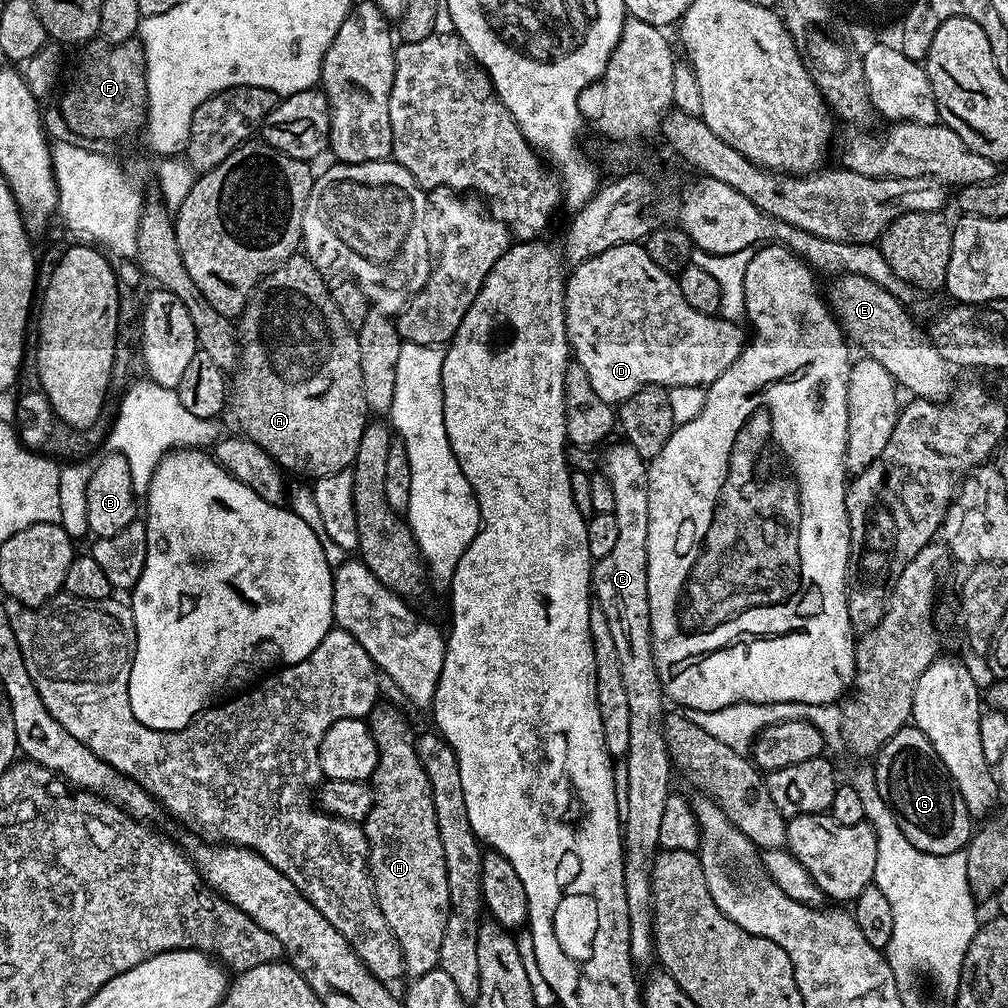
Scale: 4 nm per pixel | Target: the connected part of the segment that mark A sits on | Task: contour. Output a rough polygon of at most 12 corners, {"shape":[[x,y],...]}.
{"shape":[[303,254],[238,317],[239,431],[285,473],[351,468],[358,335]]}

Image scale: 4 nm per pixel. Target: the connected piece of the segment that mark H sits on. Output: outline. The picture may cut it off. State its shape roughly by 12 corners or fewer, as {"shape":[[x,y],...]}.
{"shape":[[380,702],[362,821],[378,906],[415,978],[451,906],[414,731]]}

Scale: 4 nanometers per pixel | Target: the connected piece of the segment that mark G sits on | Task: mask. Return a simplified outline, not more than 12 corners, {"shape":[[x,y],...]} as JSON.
{"shape":[[914,726],[874,760],[882,798],[918,850],[961,851],[974,818]]}

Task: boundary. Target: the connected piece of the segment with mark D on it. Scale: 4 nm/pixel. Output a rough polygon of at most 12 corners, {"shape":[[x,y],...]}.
{"shape":[[640,242],[571,269],[568,343],[613,406],[713,384],[746,343]]}

